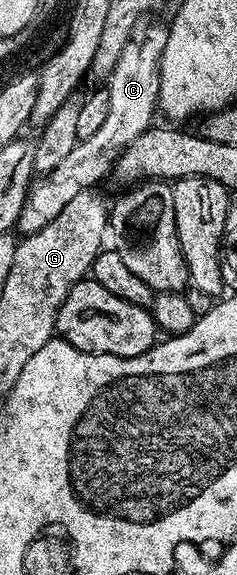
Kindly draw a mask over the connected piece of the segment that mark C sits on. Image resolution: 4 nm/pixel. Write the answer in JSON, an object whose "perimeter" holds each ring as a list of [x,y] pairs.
{"perimeter":[[[162,24],[139,25],[128,38],[125,48],[118,56],[111,76],[106,80],[106,89],[110,96],[109,114],[89,139],[76,142],[74,149],[66,155],[66,160],[58,164],[48,174],[40,174],[28,187],[28,195],[22,204],[18,223],[21,235],[27,236],[46,228],[78,192],[93,189],[98,182],[111,175],[122,151],[146,129],[151,127],[152,116],[156,114],[160,87],[160,60],[168,39],[168,29]]]}

